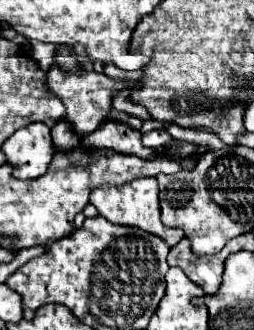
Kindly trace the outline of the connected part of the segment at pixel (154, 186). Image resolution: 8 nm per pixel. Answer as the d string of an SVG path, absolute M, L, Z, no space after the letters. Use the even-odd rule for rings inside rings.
M144 177L144 179L134 179L126 185L104 185L98 189L90 191L90 203L98 209L98 213L102 217L106 217L108 221L116 223L116 225L132 225L138 229L144 229L148 233L154 233L158 237L162 237L170 247L176 245L180 241L182 231L176 227L166 227L160 221L160 199L158 199L158 181L156 177Z

